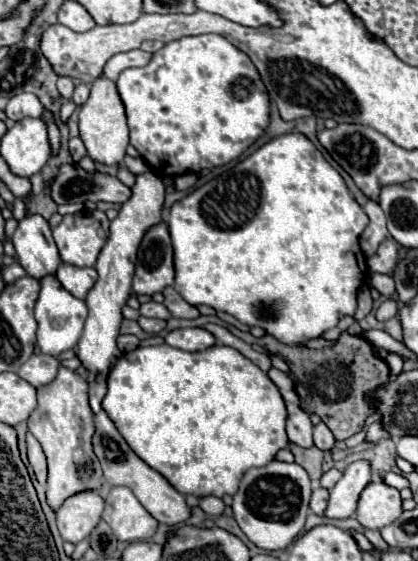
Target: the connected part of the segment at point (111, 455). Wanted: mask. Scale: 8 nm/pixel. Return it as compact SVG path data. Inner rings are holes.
M105 411L95 415L95 437L93 437L93 449L95 455L99 457L101 465L103 465L103 475L105 481L109 485L125 485L129 487L135 497L141 501L141 505L159 521L165 525L177 525L177 523L185 523L191 517L191 507L187 505L185 497L155 469L151 469L143 459L139 459L133 449L127 445L127 441L121 437L121 433L117 431L117 427L113 425L113 421L107 417Z

